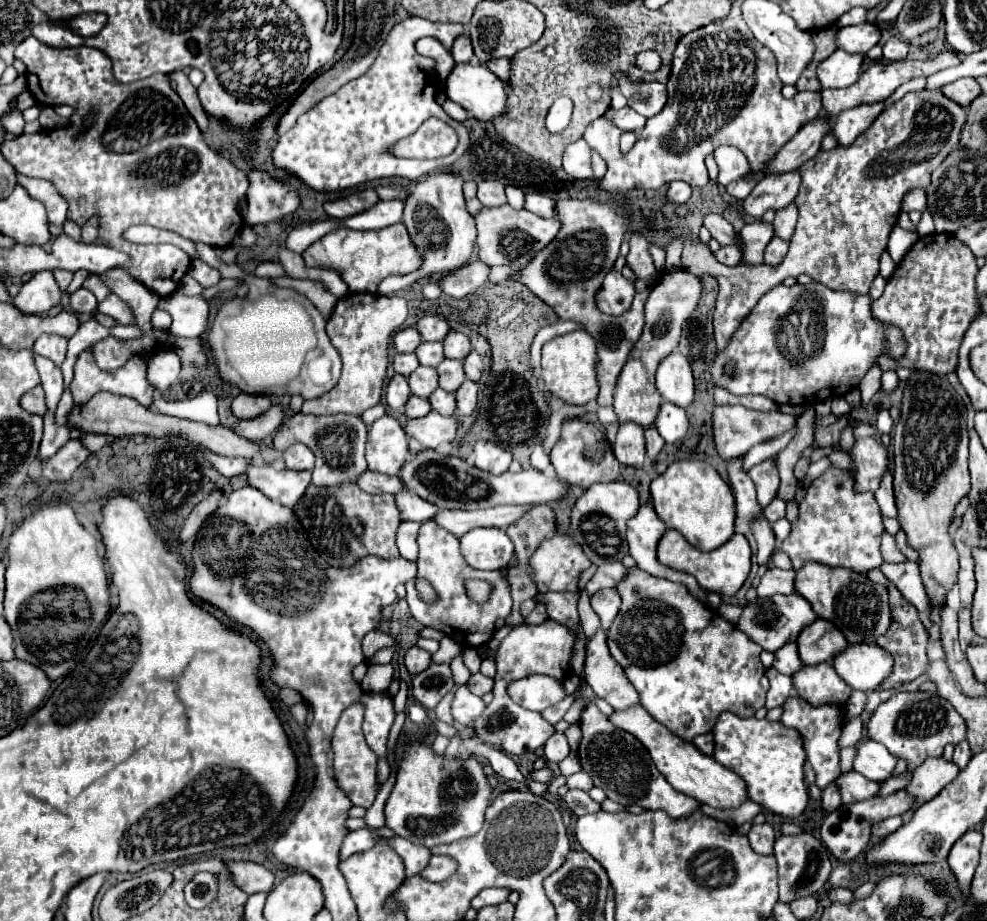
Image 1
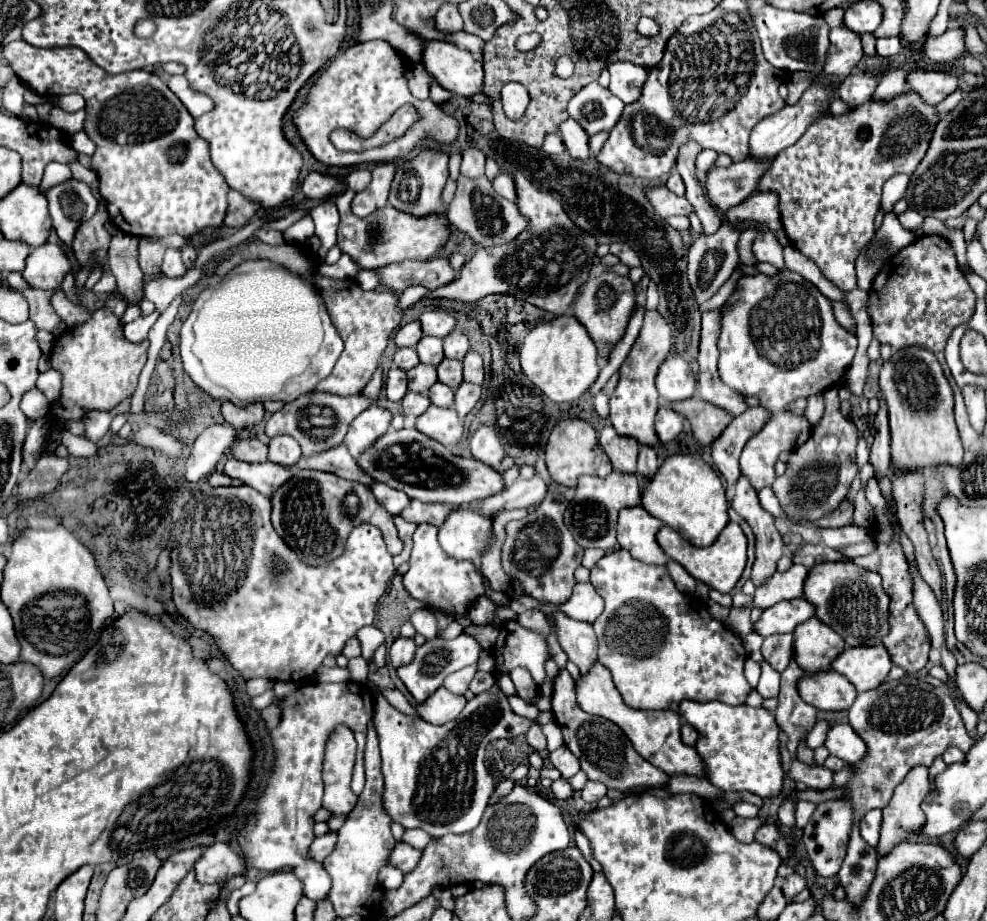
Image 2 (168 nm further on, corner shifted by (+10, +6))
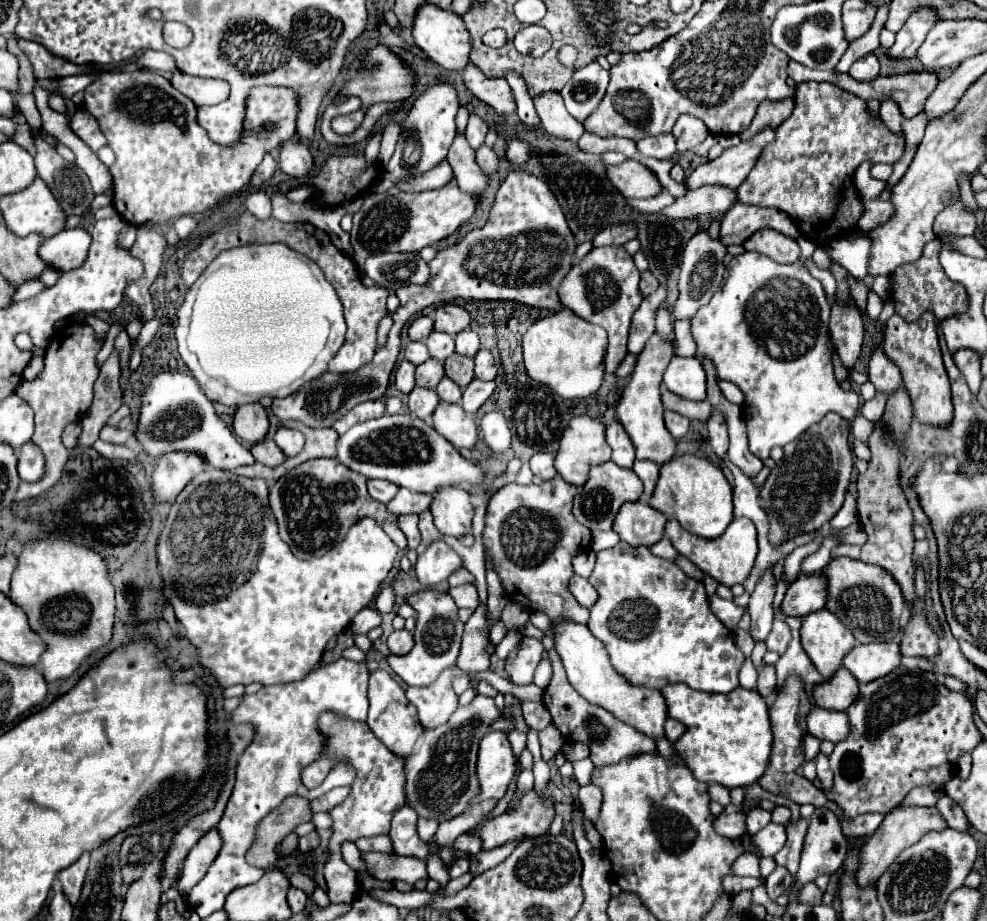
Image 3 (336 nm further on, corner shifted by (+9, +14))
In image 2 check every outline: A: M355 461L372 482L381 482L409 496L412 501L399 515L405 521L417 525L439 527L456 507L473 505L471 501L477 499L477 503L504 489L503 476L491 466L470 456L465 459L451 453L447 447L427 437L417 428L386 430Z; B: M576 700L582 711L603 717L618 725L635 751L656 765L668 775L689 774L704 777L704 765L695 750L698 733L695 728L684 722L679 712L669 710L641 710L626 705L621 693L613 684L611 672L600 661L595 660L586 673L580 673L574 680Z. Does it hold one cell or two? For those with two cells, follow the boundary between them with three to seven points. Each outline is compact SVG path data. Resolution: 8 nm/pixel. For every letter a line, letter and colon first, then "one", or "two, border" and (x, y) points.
A: two, border (412, 500), (442, 502), (456, 506)
B: two, border (683, 721), (679, 729), (680, 740), (688, 746), (693, 746)

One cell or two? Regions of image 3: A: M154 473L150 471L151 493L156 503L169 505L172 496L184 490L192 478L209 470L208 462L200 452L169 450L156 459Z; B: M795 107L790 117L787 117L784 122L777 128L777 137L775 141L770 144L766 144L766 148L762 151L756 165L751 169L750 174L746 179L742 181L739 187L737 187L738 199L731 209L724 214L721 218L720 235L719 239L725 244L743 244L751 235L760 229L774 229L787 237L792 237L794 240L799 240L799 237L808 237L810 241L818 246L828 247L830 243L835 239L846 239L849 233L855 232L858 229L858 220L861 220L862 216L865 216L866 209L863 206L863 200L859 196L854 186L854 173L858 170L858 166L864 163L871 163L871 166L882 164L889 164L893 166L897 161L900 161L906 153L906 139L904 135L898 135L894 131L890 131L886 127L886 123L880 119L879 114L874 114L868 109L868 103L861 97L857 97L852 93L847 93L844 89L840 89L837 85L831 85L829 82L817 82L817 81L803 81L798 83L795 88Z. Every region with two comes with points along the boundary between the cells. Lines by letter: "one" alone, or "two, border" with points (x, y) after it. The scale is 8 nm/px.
A: one
B: two, border (737, 202), (771, 206), (782, 210), (793, 221), (801, 235)

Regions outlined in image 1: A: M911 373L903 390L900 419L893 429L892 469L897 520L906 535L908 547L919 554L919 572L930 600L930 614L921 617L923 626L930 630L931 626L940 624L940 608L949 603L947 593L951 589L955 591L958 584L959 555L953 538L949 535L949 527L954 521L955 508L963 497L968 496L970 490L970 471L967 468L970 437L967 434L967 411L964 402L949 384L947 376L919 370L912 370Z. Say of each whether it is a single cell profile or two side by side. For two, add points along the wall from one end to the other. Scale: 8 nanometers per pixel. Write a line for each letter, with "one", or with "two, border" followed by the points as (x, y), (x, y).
A: one

